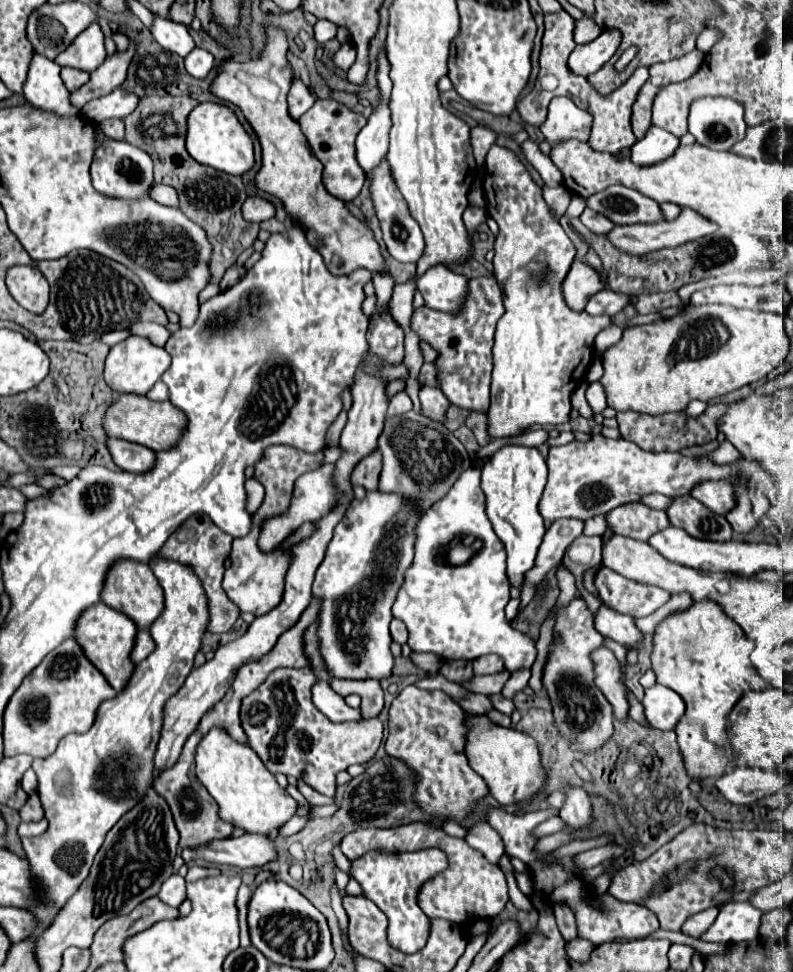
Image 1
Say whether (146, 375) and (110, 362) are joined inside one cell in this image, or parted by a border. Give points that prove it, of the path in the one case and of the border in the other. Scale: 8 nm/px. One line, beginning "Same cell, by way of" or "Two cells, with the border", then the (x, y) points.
Same cell, by way of (128, 371)

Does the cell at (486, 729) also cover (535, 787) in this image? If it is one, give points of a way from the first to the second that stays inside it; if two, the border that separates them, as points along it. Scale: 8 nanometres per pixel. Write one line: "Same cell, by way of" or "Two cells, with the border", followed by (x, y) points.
Same cell, by way of (510, 759)

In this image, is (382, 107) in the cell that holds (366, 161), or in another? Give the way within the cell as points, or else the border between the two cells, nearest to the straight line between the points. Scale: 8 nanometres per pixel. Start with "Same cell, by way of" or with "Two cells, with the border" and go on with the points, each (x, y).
Same cell, by way of (369, 143)

